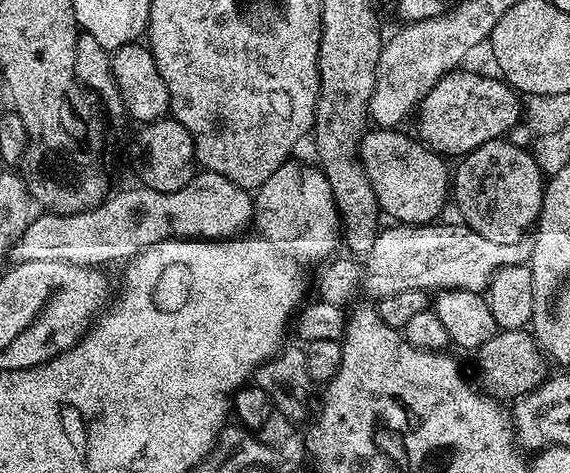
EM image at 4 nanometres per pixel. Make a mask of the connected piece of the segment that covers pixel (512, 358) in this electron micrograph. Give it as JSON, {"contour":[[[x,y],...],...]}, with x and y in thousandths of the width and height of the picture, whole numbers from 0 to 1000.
{"contour":[[[919,696],[870,702],[865,715],[858,715],[858,723],[851,723],[851,732],[844,732],[832,746],[832,753],[833,786],[840,793],[839,818],[877,850],[902,850],[923,837],[963,795],[960,755],[953,751],[946,725],[930,700]]]}

